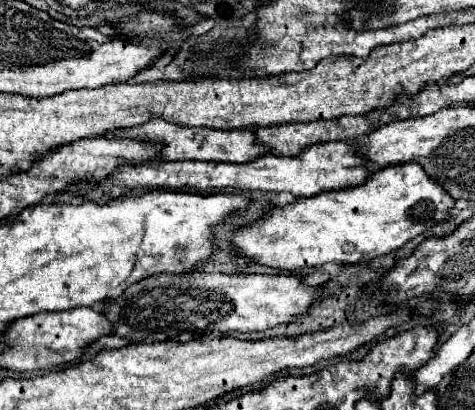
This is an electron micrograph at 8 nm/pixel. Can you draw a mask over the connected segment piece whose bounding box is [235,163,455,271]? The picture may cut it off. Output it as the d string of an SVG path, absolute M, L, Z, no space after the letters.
M403 163L371 173L359 187L325 191L315 197L297 199L293 205L277 207L259 223L239 229L235 247L241 257L287 271L321 267L331 261L359 263L397 251L413 237L447 221L453 203L455 199L421 165Z

